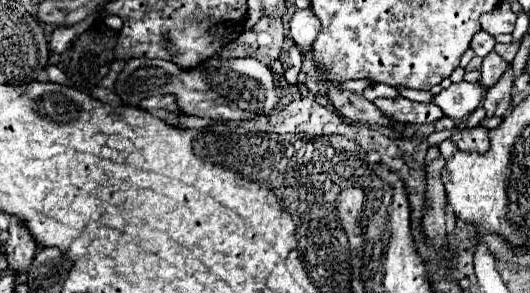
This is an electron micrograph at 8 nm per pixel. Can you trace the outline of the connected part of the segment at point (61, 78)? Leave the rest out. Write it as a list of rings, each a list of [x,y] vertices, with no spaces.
[[[49,65],[46,67],[46,72],[48,74],[49,80],[54,83],[70,85],[66,74],[62,72],[56,65]]]

